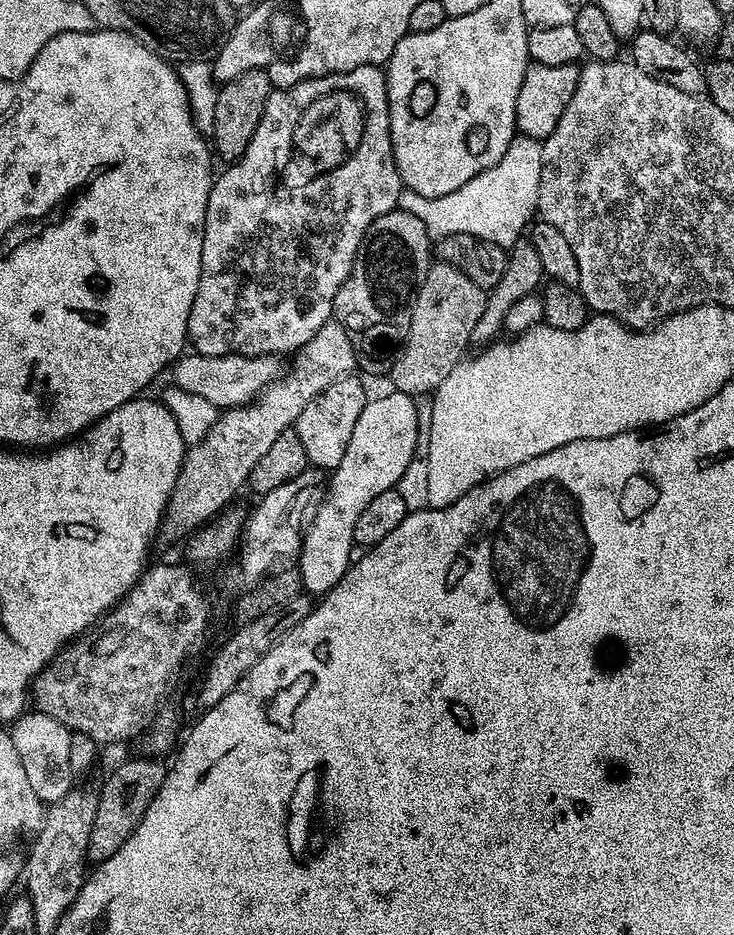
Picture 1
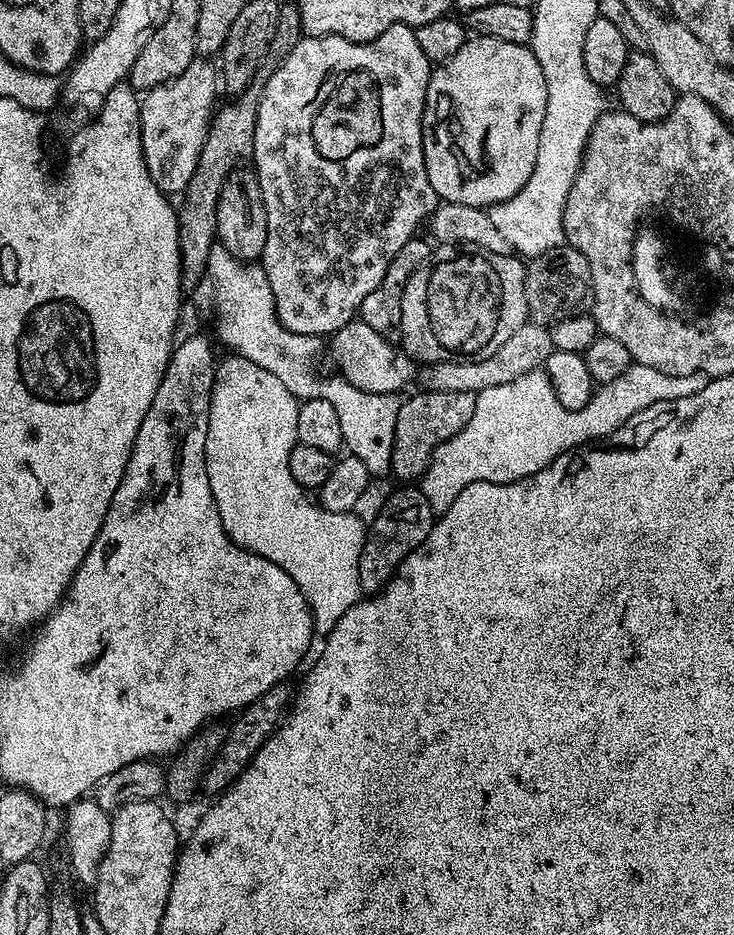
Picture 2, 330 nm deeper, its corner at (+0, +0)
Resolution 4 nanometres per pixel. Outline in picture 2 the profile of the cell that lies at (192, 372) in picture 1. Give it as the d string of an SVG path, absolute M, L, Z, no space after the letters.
M354 319L346 326L342 326L337 332L333 332L330 343L332 343L332 360L336 363L335 371L362 391L374 394L400 394L403 393L403 388L417 375L418 368L412 357L407 352L398 350L393 341L382 338L382 334L376 333L375 330L370 330L370 326L366 326L366 322L362 319Z

